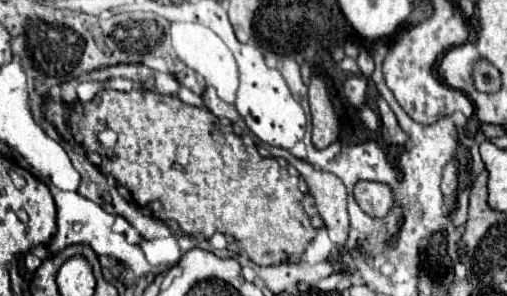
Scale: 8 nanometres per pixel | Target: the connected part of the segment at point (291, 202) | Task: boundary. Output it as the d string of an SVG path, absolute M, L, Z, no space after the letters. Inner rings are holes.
M102 87L94 101L72 103L70 115L74 139L88 151L102 157L100 171L104 175L114 175L118 183L132 193L140 207L156 203L160 217L174 219L186 233L210 239L218 231L228 243L238 245L238 249L256 265L278 265L286 255L300 257L304 247L318 233L302 207L304 193L300 191L300 177L290 175L274 157L262 157L254 145L244 145L242 137L232 129L224 125L218 127L218 117L214 117L206 107L192 107L182 103L178 97L150 93L144 89L122 93ZM106 127L118 135L118 145L114 149L102 147L98 141L98 133Z

